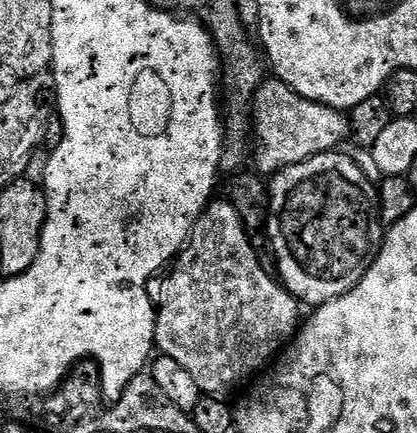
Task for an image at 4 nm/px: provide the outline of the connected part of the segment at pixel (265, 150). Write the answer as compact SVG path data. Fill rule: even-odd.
M268 78L255 92L255 99L251 106L253 121L253 144L255 140L255 168L256 173L270 178L276 172L285 170L294 164L305 162L317 154L334 152L340 147L339 143L349 136L349 120L338 108L330 108L324 104L313 102L309 98L301 98L289 86L285 86L278 78Z

